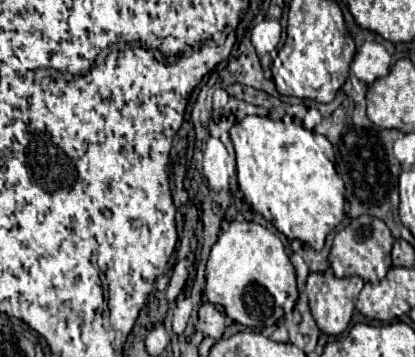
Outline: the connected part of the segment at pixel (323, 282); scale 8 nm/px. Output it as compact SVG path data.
M332 271L308 275L306 293L310 311L322 333L340 335L348 327L362 285L364 281L360 277L336 279Z

